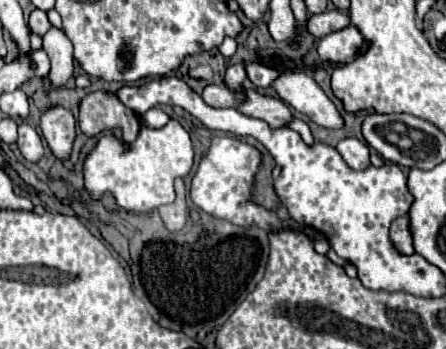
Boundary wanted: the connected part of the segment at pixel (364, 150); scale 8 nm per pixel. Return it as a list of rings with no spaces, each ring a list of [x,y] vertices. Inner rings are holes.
[[[344,138],[338,142],[336,150],[352,170],[364,170],[370,166],[370,150],[356,138]]]

